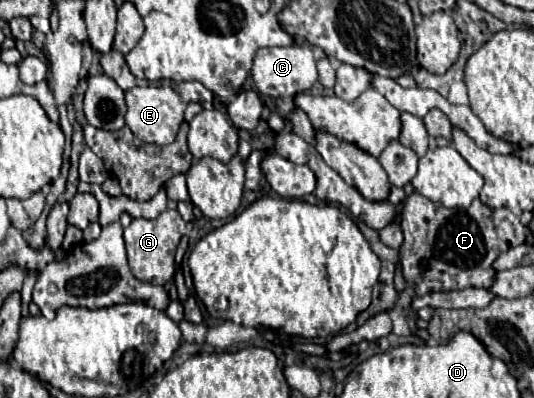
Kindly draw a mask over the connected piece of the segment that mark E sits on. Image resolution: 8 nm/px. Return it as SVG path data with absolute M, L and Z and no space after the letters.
M135 85L133 89L125 91L125 101L127 101L125 123L133 131L135 137L139 137L145 143L155 143L155 145L169 145L175 141L179 125L183 123L185 103L171 87L153 87L153 85L139 87L139 85Z

